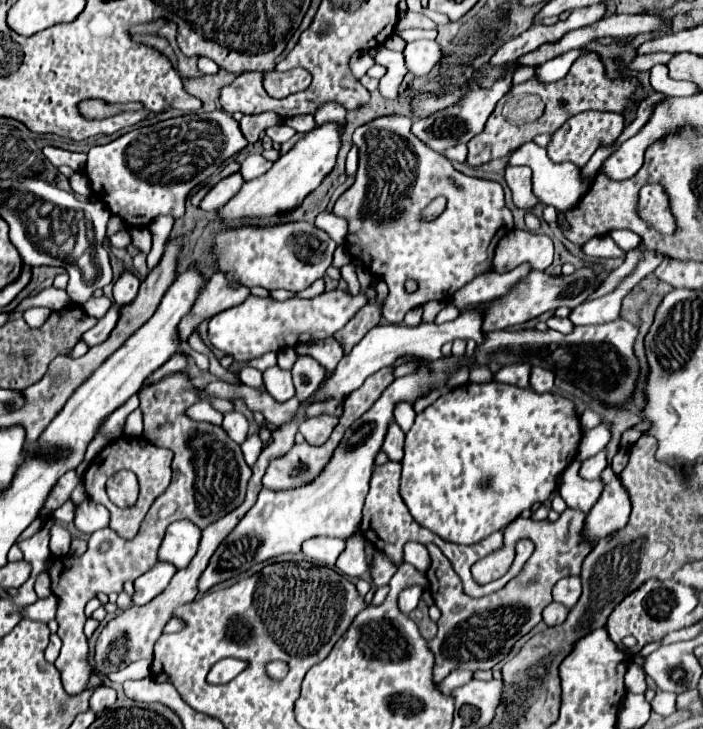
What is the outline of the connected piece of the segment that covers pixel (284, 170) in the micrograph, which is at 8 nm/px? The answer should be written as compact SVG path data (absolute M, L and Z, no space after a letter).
M325 123L309 131L303 139L295 143L291 151L279 157L279 161L273 163L273 167L253 179L247 181L241 191L219 209L221 219L245 219L245 217L271 217L275 213L283 213L289 209L295 209L301 205L301 201L315 189L319 183L331 173L335 167L337 153L341 149L341 125L339 123Z

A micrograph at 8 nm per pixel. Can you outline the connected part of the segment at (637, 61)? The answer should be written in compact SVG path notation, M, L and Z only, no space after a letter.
M652 53L647 55L637 54L632 63L625 67L630 71L644 72L650 70L654 65L667 64L673 55L669 53Z

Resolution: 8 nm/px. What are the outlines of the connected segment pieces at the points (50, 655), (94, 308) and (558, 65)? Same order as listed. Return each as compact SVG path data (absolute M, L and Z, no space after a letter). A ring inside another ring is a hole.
M51 635L51 641L49 641L47 651L45 651L45 659L49 663L53 663L57 659L57 655L59 655L59 649L61 649L61 639L57 635Z
M101 296L96 298L95 303L85 303L83 305L83 311L89 315L89 317L95 317L95 319L100 319L105 315L112 305L112 301L106 296Z
M575 49L575 51L567 51L563 55L557 55L549 61L545 61L541 67L537 67L537 77L541 81L557 81L557 79L563 79L569 69L571 69L571 63L579 57L587 53L587 49Z

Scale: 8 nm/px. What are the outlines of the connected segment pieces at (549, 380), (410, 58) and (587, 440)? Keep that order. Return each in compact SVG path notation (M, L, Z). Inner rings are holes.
M533 367L531 377L529 377L529 385L537 393L547 393L553 389L553 377L555 377L553 371L543 369L543 367Z
M435 41L407 43L403 49L407 69L413 75L427 75L441 59L441 47Z
M601 423L601 425L597 425L595 429L589 429L583 435L581 451L577 453L577 459L585 461L585 459L593 457L595 453L599 453L599 449L603 449L605 445L607 445L607 427Z

